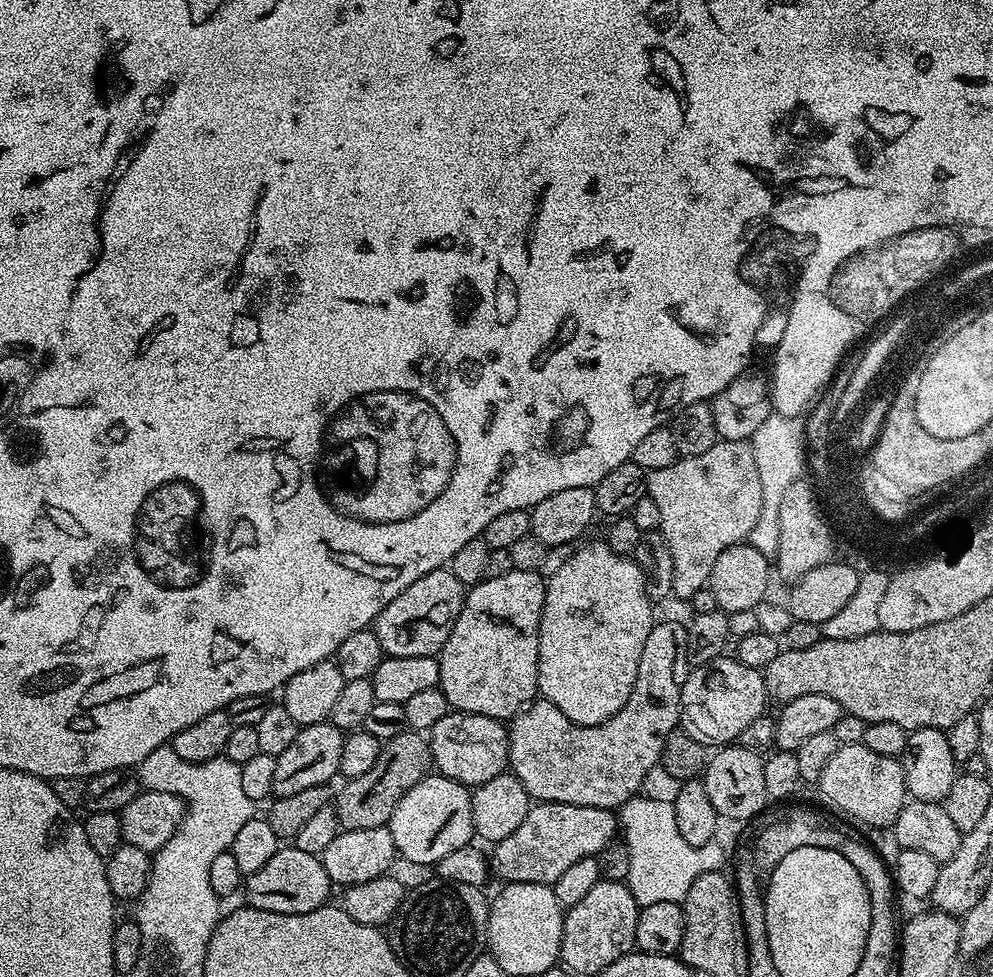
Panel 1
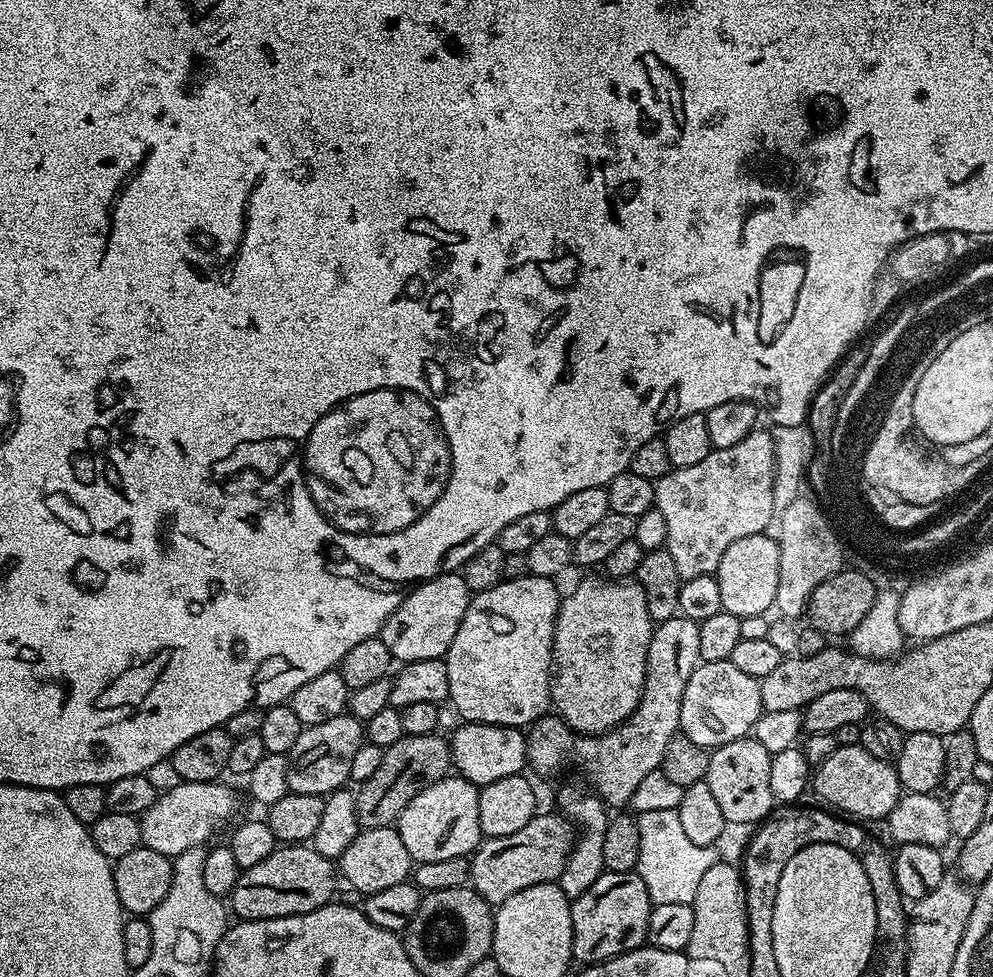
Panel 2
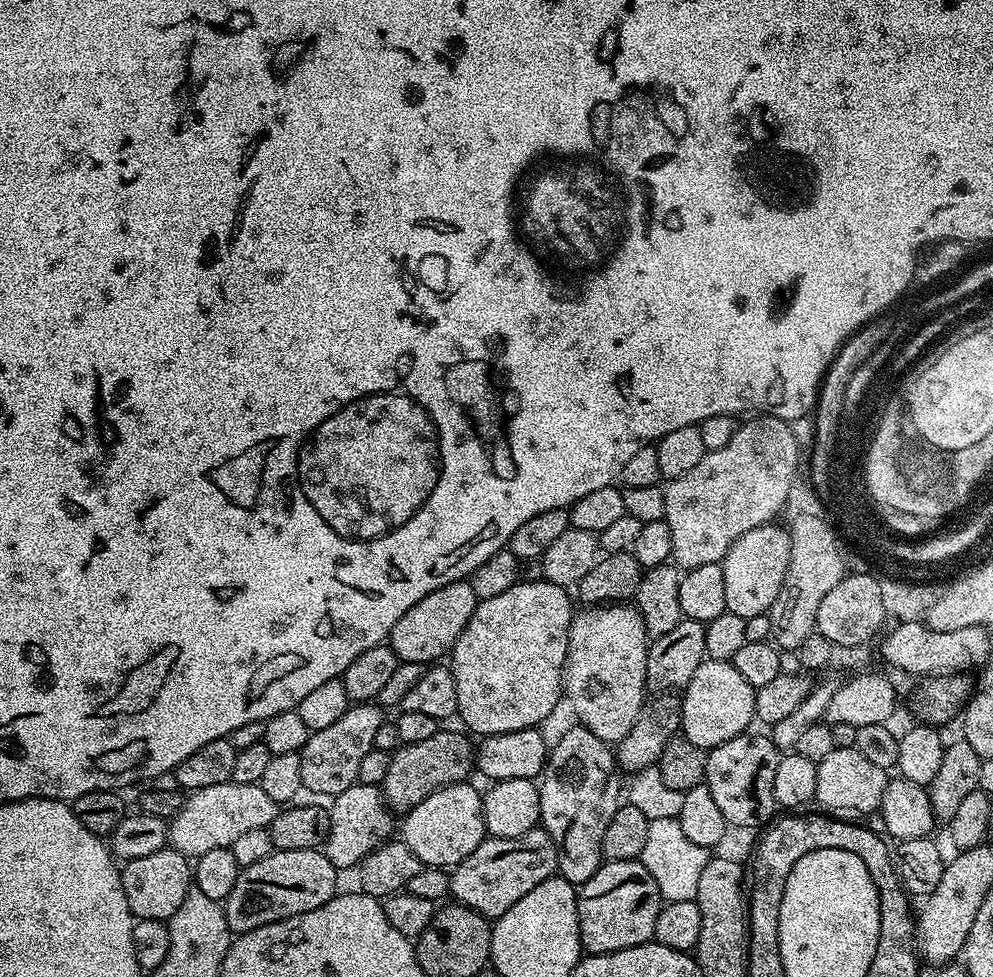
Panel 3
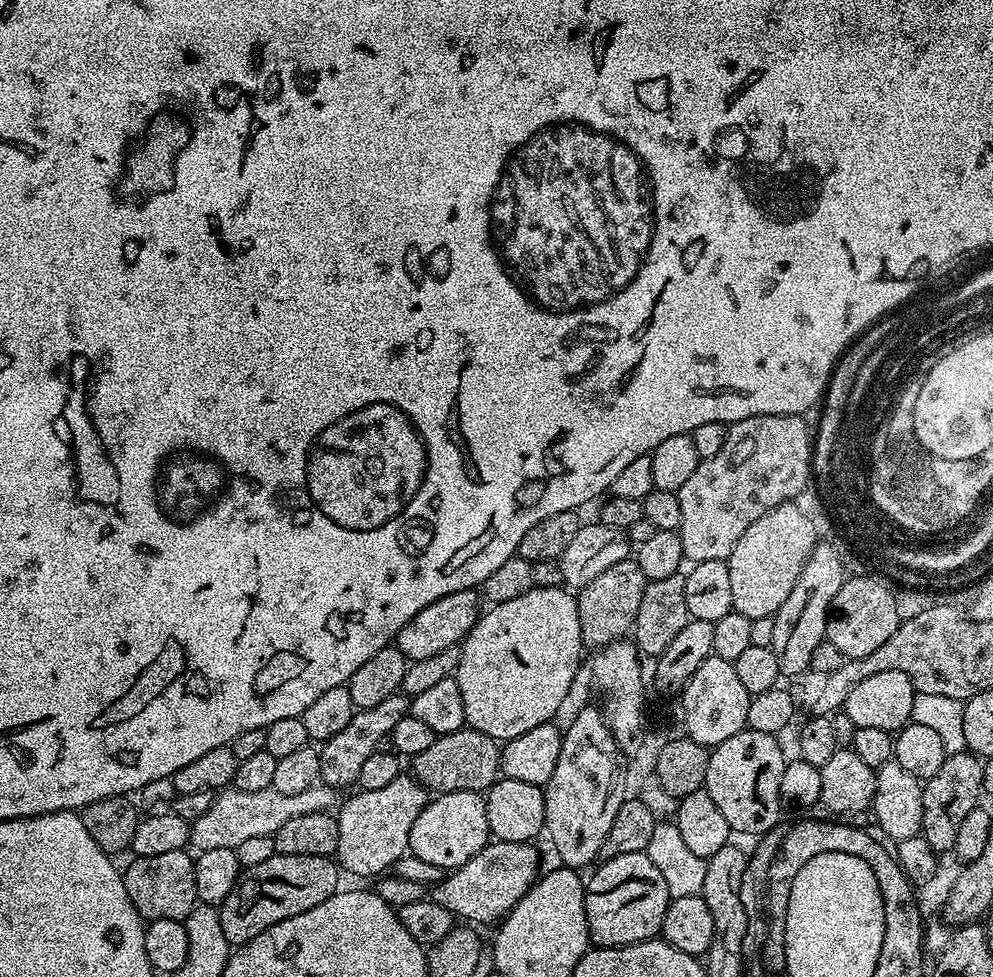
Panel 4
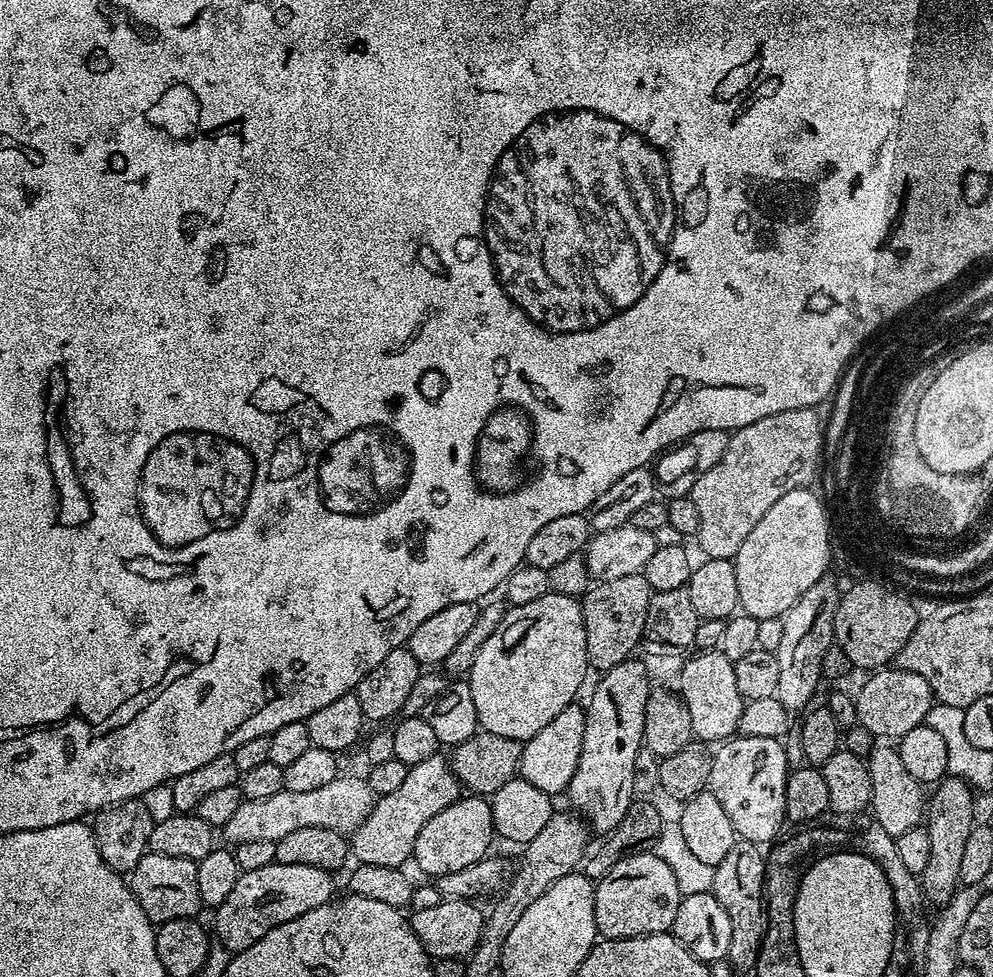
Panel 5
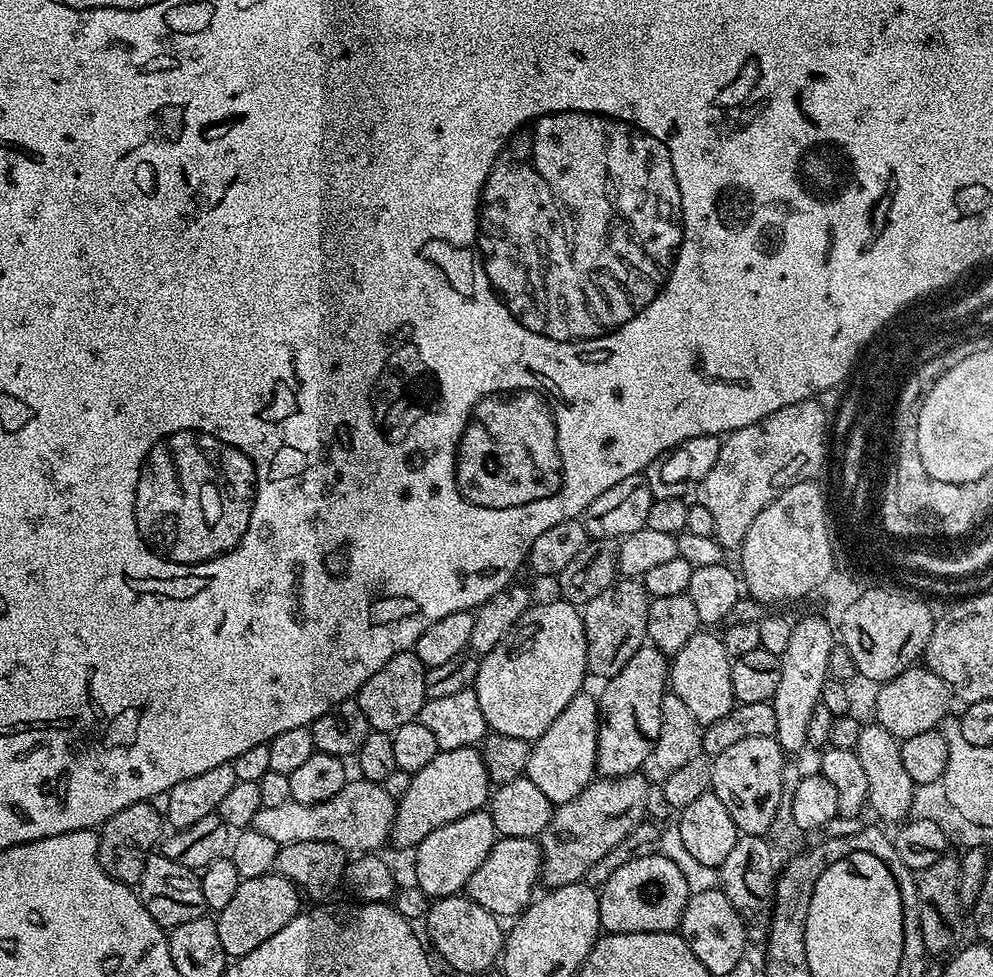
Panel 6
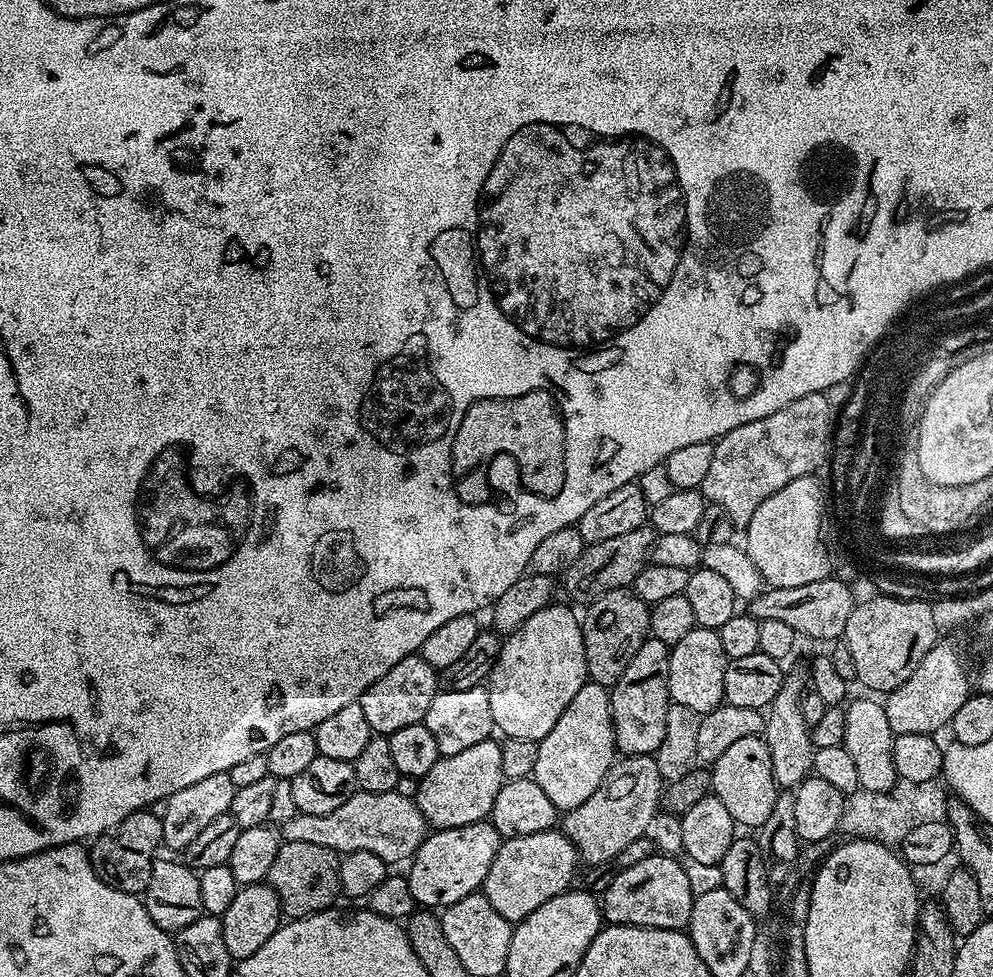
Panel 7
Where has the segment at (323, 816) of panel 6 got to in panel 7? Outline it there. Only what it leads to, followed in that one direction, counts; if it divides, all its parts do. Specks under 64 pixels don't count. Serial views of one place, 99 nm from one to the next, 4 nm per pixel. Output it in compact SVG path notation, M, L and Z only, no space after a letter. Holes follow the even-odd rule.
M359 790L342 802L338 810L330 810L330 814L298 814L282 826L284 840L326 846L337 854L370 850L370 854L378 854L389 866L395 866L399 860L411 861L429 831L415 800L402 798L397 792L374 794Z

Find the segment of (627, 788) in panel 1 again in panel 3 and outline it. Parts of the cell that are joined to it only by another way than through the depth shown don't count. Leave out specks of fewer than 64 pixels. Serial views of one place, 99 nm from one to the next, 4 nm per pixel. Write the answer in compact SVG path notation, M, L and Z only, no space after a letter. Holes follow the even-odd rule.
M682 619L674 630L670 630L670 634L662 634L651 641L644 683L648 693L636 724L618 745L618 764L625 773L639 774L651 769L659 761L662 750L666 750L666 742L681 731L680 711L684 691L690 678L694 678L694 670L698 670L700 663L706 659L705 646L704 625L696 620Z

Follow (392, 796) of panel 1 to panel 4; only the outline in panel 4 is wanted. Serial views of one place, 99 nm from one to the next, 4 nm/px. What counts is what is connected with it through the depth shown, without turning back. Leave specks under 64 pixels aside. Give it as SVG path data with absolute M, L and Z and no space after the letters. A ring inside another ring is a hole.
M470 727L454 730L454 734L437 736L433 744L422 750L422 754L411 757L411 775L429 793L442 792L478 792L487 793L501 775L500 749L501 741L490 738Z

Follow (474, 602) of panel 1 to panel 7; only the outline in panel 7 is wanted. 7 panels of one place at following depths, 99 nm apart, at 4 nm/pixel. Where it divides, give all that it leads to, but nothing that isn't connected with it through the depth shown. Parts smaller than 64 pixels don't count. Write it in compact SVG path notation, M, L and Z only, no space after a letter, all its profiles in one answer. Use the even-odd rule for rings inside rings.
M551 603L526 618L518 630L507 633L488 675L490 714L507 739L526 738L539 742L554 730L562 710L574 702L574 694L589 683L584 649L584 630L571 607Z

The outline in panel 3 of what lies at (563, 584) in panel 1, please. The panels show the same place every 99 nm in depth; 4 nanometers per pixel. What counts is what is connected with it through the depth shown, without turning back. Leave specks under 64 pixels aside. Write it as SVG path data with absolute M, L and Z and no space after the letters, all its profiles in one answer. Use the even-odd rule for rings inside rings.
M613 602L583 610L572 617L563 695L583 727L616 746L630 734L646 699L644 683L650 637L640 613L627 603Z

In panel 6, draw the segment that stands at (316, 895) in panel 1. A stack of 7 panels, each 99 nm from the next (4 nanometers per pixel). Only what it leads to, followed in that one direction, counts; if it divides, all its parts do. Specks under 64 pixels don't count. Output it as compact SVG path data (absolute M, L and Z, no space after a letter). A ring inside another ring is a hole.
M269 874L241 880L238 890L234 890L234 898L215 917L218 926L218 939L222 942L222 950L230 958L245 956L254 950L254 946L262 946L270 934L278 934L286 922L290 922L302 911L302 893L294 882L290 882L279 874Z

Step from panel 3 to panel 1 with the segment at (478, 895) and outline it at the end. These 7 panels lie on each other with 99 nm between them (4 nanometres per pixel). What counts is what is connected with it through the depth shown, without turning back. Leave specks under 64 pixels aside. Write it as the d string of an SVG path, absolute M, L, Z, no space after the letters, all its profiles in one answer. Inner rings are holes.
M541 801L529 807L525 821L518 826L518 829L514 830L513 834L510 834L509 838L497 841L497 844L493 847L495 848L494 856L491 856L490 864L493 873L495 875L497 873L502 878L501 881L505 883L530 882L531 884L551 886L562 876L567 867L584 860L586 856L599 855L601 850L613 843L617 834L618 818L611 809Z

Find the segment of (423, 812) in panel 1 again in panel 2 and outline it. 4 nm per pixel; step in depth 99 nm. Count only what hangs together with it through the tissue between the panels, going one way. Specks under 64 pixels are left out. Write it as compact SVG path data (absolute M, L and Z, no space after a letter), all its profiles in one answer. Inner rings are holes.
M449 774L443 780L426 786L414 798L410 806L402 810L394 827L400 833L406 850L410 850L413 861L442 862L446 858L468 858L480 847L482 833L478 822L478 798L480 788L459 774Z

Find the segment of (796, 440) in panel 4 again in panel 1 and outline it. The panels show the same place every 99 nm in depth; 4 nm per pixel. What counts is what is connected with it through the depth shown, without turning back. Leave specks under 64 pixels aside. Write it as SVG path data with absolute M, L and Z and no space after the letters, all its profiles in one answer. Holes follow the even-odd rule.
M717 439L716 444L703 454L680 456L670 466L647 473L646 495L654 498L658 506L658 530L664 535L666 546L670 546L670 558L674 558L672 596L684 602L691 601L698 590L708 587L710 570L714 570L718 554L730 546L745 543L762 514L762 484L758 482L758 464L754 462L751 443L746 440Z

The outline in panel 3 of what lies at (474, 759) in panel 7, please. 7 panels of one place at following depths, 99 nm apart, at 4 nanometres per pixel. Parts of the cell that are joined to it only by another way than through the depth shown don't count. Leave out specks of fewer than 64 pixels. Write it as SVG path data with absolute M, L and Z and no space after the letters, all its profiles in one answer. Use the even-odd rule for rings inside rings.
M352 784L342 794L331 797L330 807L330 834L324 839L322 851L326 858L330 858L337 870L344 868L355 869L378 847L393 839L393 813L384 803L384 793L375 784Z

